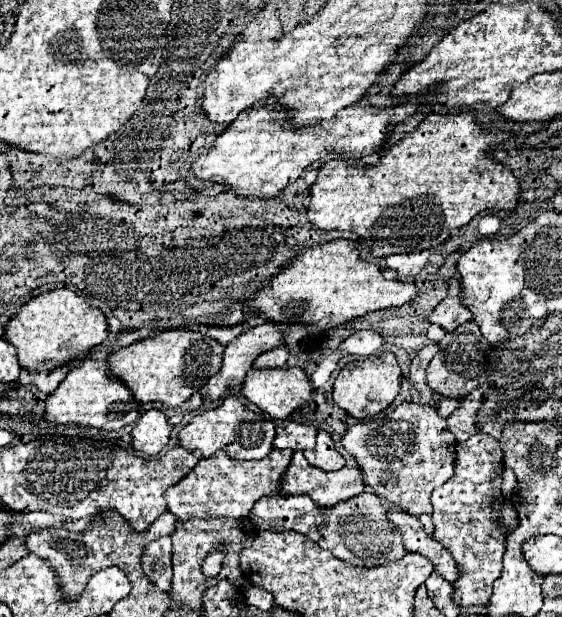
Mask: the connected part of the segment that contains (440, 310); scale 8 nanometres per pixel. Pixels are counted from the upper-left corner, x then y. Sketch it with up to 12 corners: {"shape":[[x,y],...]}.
{"shape":[[448,282],[448,296],[434,308],[430,322],[452,332],[472,312],[460,300],[460,282]]}

